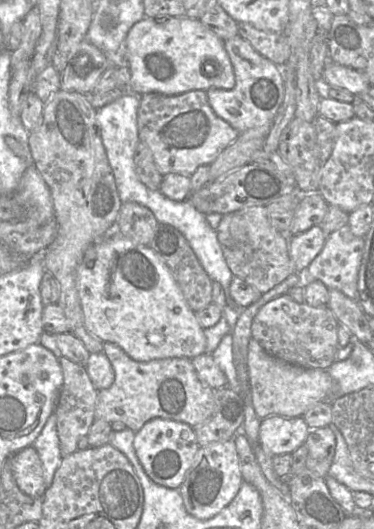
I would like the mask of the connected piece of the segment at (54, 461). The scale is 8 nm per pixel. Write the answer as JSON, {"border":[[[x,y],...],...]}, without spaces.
{"border":[[[54,412],[47,419],[42,431],[32,446],[36,449],[43,464],[44,481],[48,488],[63,458],[60,451],[56,415]]]}

